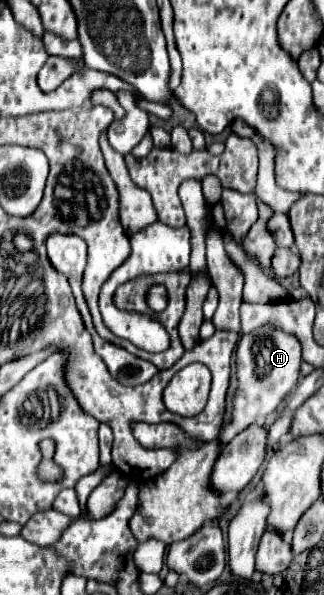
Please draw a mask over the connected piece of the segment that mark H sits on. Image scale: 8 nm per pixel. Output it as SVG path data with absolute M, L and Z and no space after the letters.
M262 327L254 333L242 335L238 349L236 349L238 389L232 401L232 419L230 419L230 425L222 429L220 435L228 437L230 441L236 433L244 431L248 425L276 411L278 405L284 401L284 397L296 387L300 363L302 363L300 343L294 335L276 331L272 327Z

